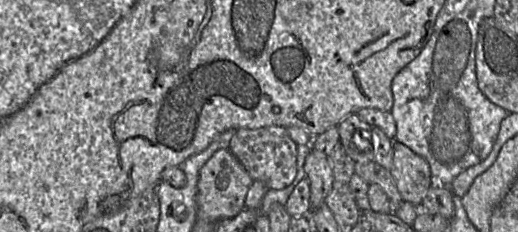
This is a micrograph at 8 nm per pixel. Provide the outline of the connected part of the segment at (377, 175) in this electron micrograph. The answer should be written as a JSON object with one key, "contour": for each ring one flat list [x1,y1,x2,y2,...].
{"contour":[[375,162,356,163,355,174,368,185,378,185,388,197,393,213,396,214,403,200,390,170]]}

